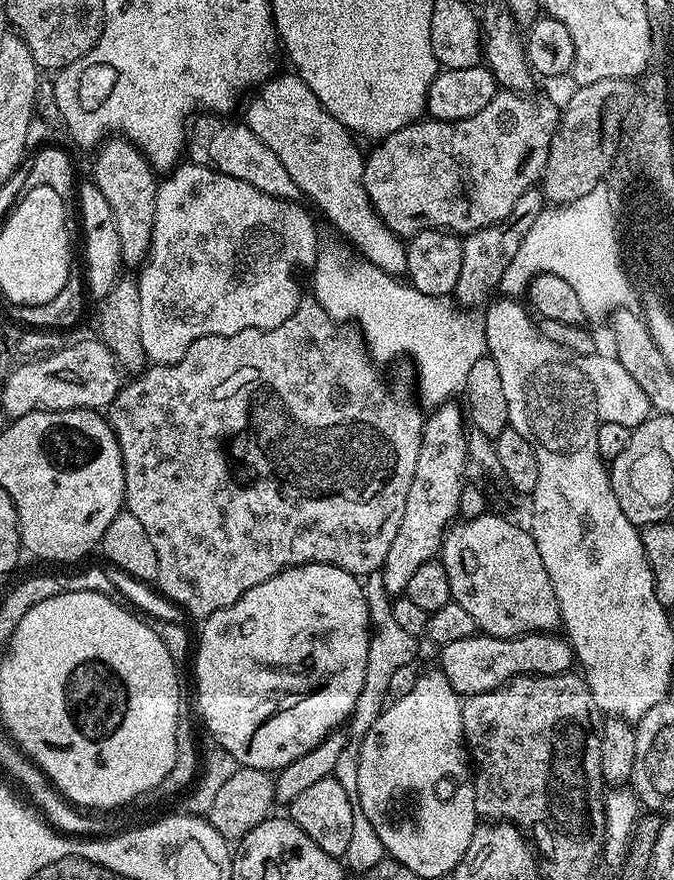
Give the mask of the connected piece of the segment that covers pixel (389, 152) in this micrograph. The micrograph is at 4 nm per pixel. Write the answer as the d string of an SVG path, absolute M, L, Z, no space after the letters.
M500 90L478 114L465 120L421 118L383 137L364 162L364 189L376 213L401 238L417 236L427 228L467 234L507 218L518 198L543 177L552 135L561 109L552 100L531 100L531 95Z

